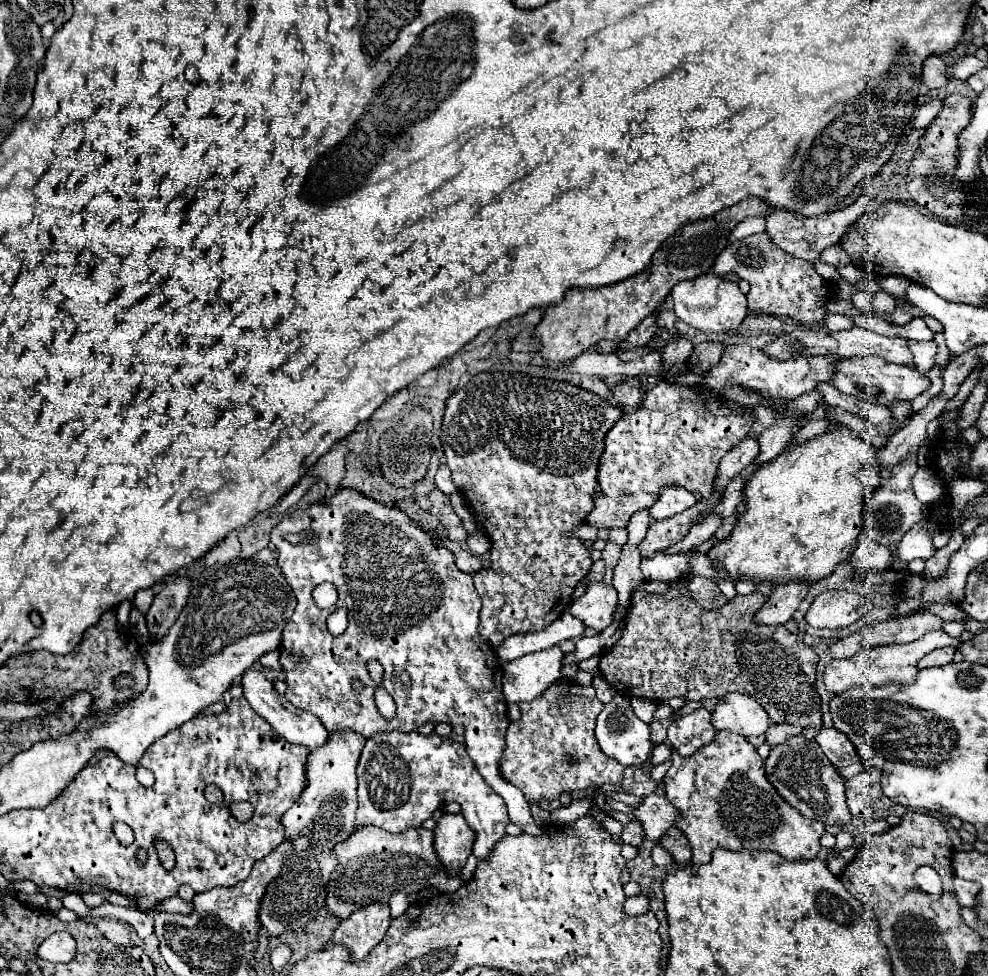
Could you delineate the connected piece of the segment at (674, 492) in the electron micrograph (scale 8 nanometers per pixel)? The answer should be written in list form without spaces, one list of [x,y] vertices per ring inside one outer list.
[[[666,487],[656,505],[650,509],[650,517],[652,519],[668,519],[668,517],[674,517],[678,513],[682,513],[684,509],[690,509],[692,505],[696,503],[696,497],[692,493],[688,493],[686,489],[680,489],[680,487]]]

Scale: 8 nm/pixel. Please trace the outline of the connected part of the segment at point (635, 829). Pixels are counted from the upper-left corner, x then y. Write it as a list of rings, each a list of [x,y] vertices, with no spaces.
[[[630,819],[630,821],[624,825],[620,839],[622,839],[622,843],[640,849],[642,843],[644,843],[644,829],[642,829],[642,823],[640,823],[638,819]]]

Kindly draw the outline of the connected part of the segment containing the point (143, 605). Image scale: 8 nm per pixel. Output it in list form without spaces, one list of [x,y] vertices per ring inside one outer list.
[[[140,589],[140,591],[136,593],[134,605],[136,605],[138,611],[148,613],[148,609],[150,609],[150,605],[152,605],[152,599],[154,599],[154,593],[152,593],[150,589]]]

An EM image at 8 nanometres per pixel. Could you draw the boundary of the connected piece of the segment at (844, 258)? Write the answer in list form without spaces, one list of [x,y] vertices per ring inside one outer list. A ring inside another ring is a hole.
[[[830,245],[828,249],[822,251],[822,261],[834,265],[834,267],[844,267],[850,265],[850,257],[844,253],[842,245]]]

